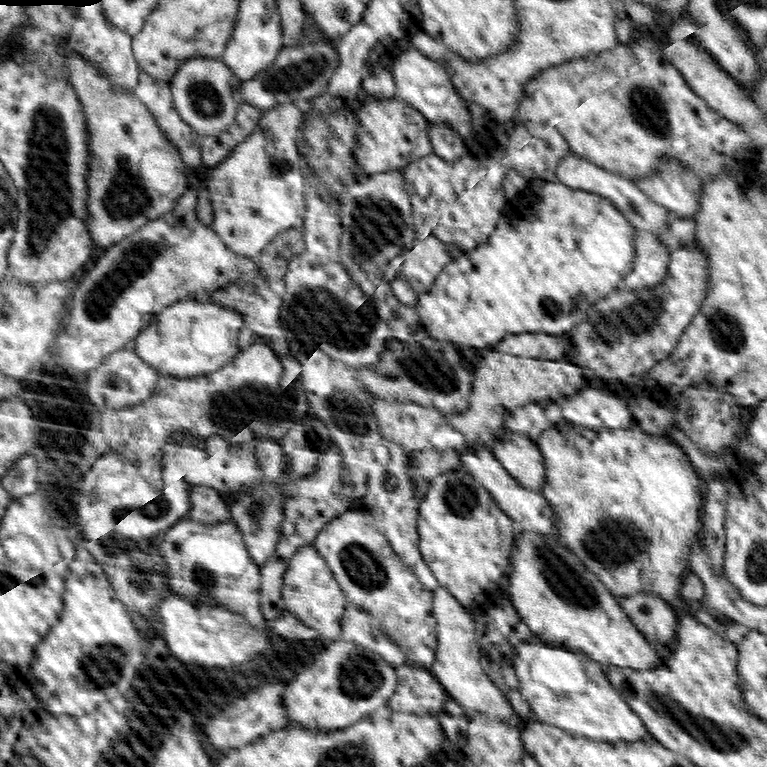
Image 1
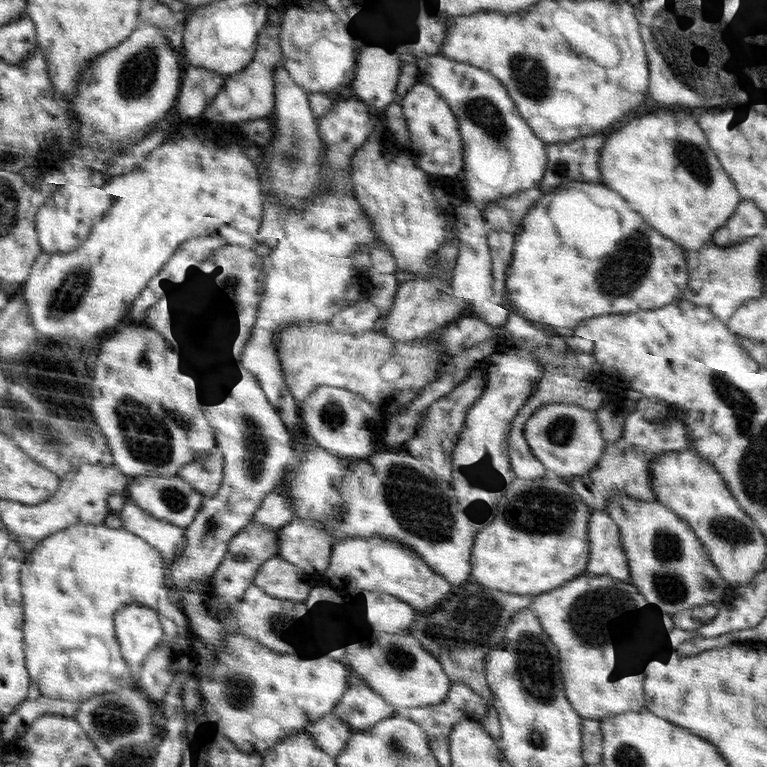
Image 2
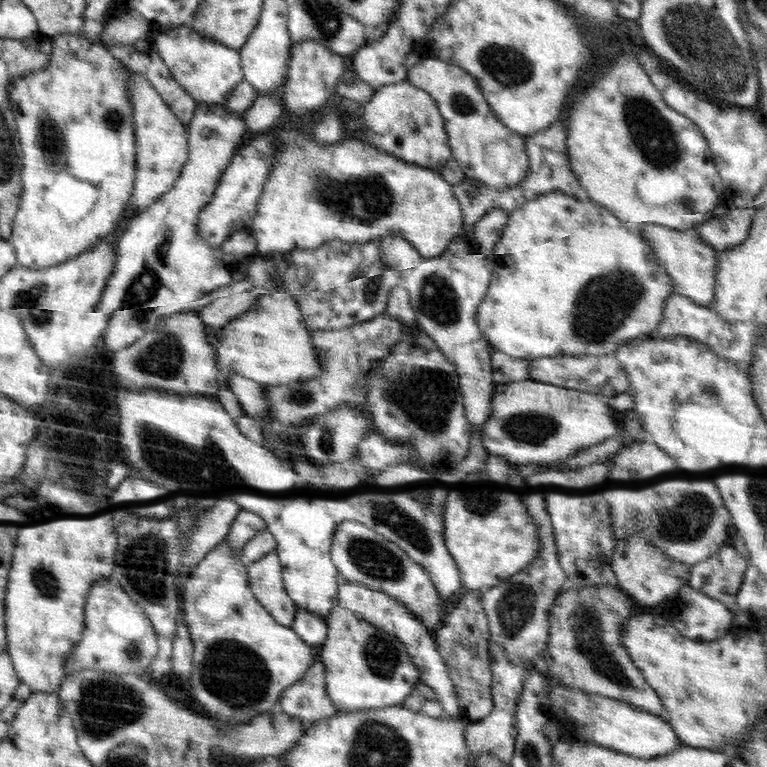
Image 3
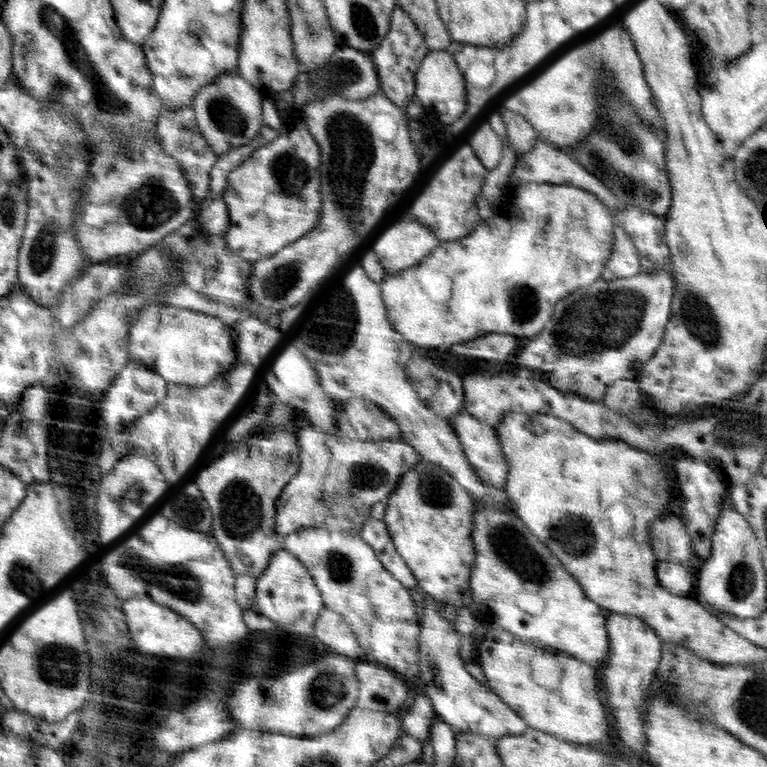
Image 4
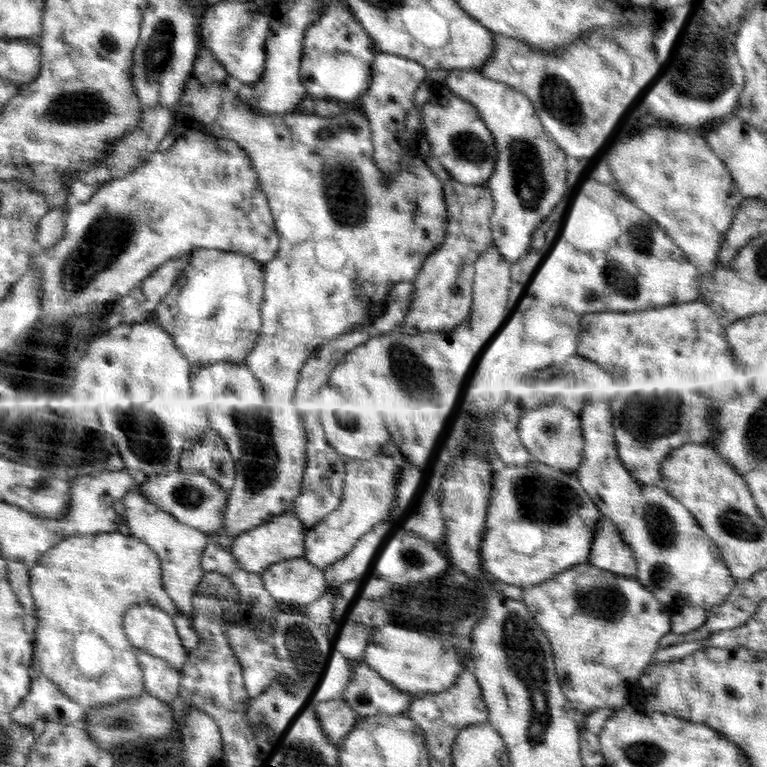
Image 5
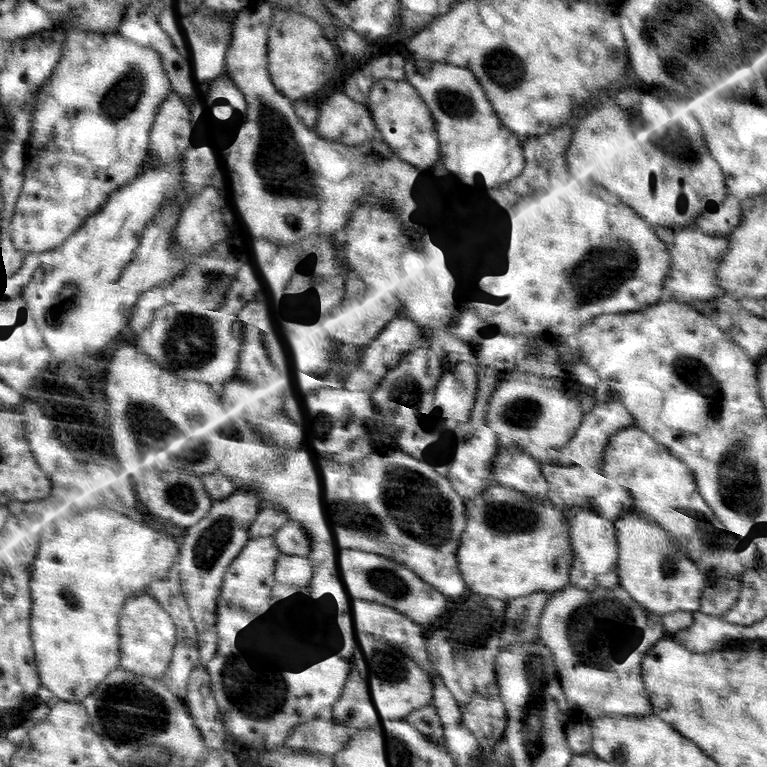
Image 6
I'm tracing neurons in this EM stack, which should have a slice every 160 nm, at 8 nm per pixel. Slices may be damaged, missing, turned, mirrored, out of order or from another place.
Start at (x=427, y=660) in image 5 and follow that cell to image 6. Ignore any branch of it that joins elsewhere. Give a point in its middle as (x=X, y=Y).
(x=383, y=684)

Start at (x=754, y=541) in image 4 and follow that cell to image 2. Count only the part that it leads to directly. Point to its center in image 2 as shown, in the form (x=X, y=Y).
(x=751, y=423)

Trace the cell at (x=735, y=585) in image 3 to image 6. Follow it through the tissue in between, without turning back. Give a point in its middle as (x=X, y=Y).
(x=717, y=600)

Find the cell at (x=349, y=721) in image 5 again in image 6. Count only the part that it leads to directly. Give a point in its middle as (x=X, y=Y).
(x=323, y=736)

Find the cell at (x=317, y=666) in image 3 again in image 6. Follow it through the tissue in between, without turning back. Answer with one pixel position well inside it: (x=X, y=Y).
(x=356, y=709)

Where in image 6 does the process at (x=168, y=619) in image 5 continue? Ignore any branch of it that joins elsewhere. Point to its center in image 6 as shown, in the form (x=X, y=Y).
(x=150, y=635)

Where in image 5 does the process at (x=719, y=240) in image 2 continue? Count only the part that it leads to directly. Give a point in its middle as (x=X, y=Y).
(x=756, y=218)

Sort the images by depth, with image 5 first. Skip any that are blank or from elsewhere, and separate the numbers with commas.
5, 2, 6, 3, 1, 4

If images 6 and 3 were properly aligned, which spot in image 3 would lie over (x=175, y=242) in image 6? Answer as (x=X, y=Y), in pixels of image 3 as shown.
(x=172, y=257)

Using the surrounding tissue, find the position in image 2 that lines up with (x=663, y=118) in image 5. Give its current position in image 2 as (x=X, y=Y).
(x=671, y=122)

